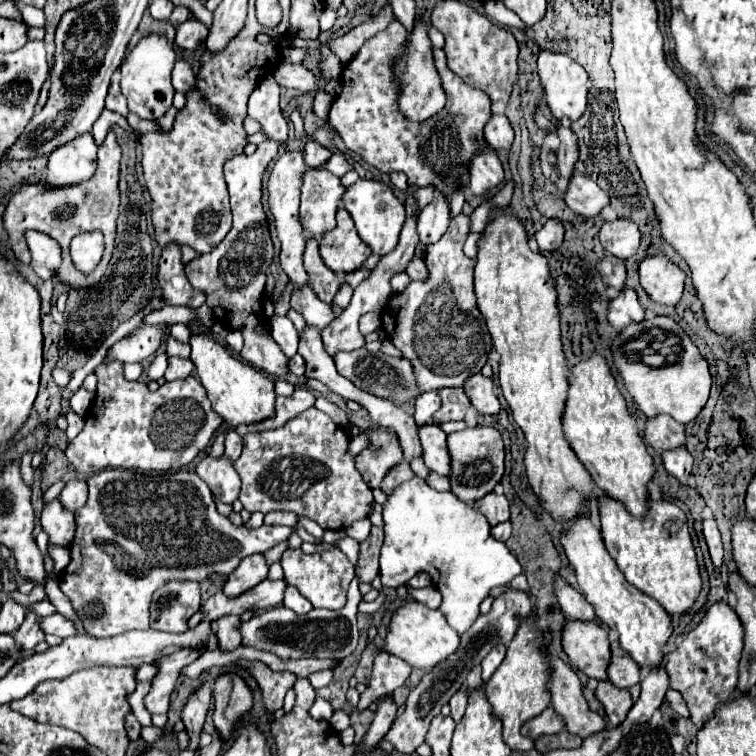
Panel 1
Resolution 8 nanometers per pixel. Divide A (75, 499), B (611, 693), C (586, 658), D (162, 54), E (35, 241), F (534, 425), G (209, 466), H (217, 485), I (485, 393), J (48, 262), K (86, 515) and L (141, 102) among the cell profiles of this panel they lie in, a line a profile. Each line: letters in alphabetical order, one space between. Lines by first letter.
A
B
C
D L
E J
F
G H
I
K

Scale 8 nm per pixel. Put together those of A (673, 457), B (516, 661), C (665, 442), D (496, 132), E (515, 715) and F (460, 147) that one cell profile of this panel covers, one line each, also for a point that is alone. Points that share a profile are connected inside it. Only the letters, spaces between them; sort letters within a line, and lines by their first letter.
A
B E
C
D
F

